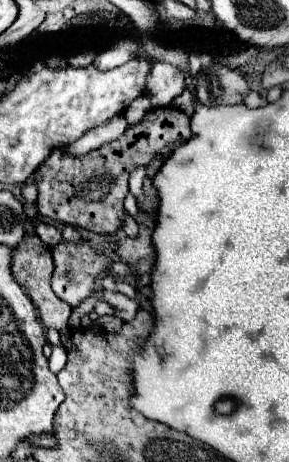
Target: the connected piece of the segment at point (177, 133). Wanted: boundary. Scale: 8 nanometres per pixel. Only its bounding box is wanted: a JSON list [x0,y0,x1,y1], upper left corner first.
[33,105,193,233]

